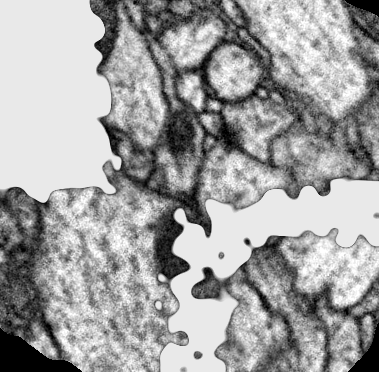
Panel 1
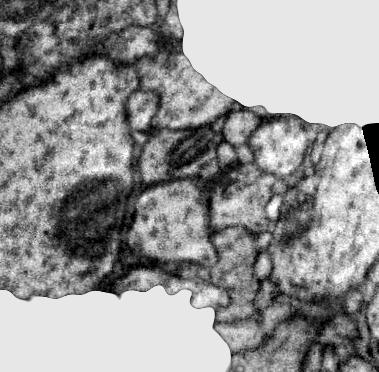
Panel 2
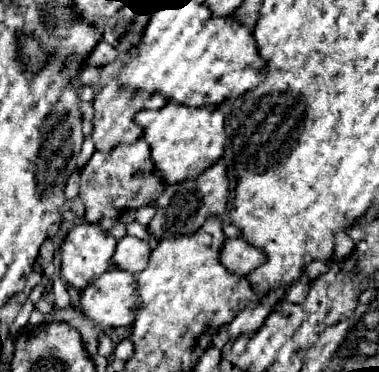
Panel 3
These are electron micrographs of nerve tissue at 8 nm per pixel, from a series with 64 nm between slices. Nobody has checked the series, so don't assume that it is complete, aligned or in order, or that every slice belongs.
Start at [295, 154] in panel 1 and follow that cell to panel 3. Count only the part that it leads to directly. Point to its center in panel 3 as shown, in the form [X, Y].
[113, 125]

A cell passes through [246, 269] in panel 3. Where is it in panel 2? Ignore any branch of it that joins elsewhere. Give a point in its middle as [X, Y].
[141, 108]

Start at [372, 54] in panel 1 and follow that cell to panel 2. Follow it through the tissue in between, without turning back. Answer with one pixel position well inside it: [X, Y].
[378, 274]

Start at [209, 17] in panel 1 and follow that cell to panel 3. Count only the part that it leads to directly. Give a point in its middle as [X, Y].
[111, 299]

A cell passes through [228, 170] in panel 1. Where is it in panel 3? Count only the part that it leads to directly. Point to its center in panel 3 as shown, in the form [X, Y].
[184, 140]

